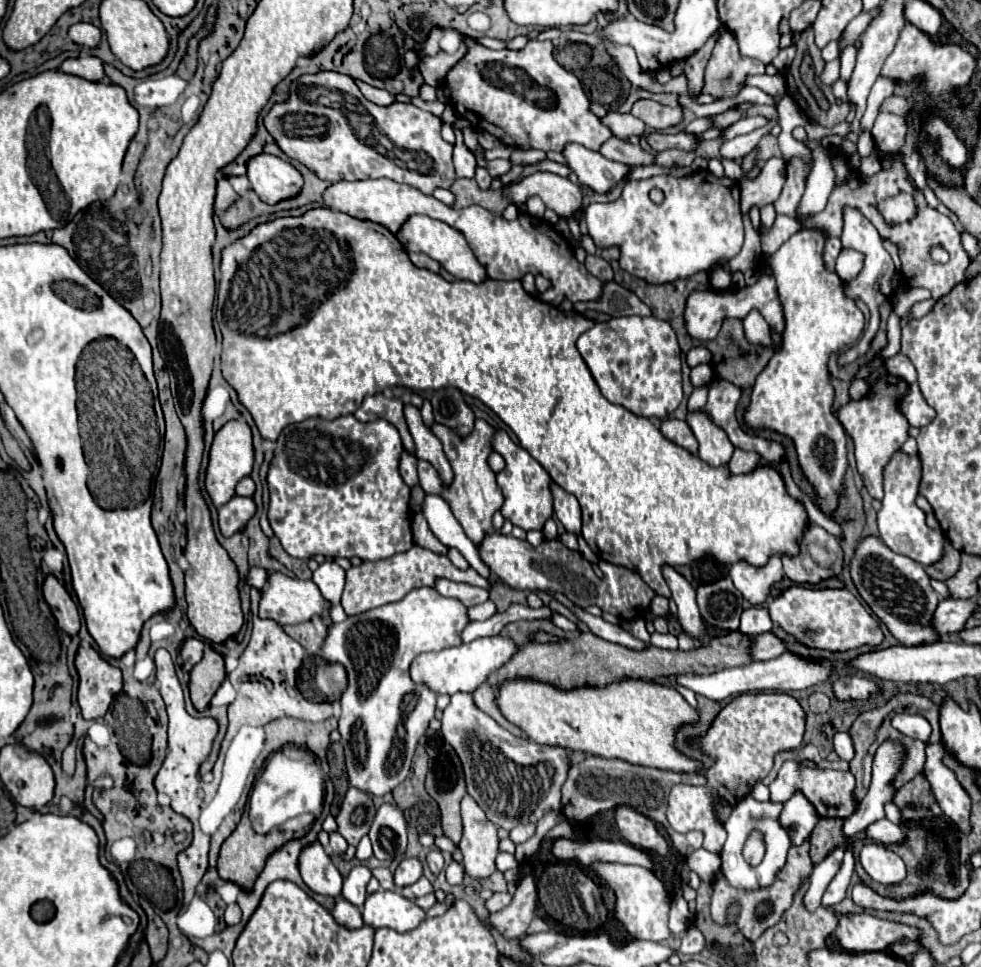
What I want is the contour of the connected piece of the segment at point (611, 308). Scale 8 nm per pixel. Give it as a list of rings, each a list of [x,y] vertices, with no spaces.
[[[616,281],[602,283],[602,295],[596,301],[574,303],[574,309],[578,313],[584,313],[586,309],[596,309],[612,317],[622,317],[622,315],[642,315],[644,317],[652,313],[650,307],[646,307],[632,291],[618,285]]]

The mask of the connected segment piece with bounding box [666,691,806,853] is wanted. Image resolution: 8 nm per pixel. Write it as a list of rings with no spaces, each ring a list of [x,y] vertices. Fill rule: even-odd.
[[[742,693],[734,697],[712,721],[710,729],[690,739],[690,747],[700,749],[708,755],[714,765],[704,771],[706,785],[692,787],[692,785],[674,785],[668,797],[668,811],[666,817],[672,829],[680,833],[688,833],[698,829],[704,833],[704,849],[718,853],[726,841],[724,823],[718,819],[716,803],[726,801],[728,805],[740,803],[744,797],[750,795],[752,787],[762,781],[772,765],[774,757],[780,751],[790,751],[800,747],[804,735],[806,713],[802,705],[788,693]]]

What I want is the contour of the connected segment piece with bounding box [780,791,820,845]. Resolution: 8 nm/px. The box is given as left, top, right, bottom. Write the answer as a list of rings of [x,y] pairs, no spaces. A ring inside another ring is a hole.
[[[796,791],[786,803],[784,803],[784,809],[782,809],[782,825],[784,827],[792,827],[792,839],[794,839],[794,845],[800,845],[804,843],[804,839],[812,833],[814,825],[818,823],[820,815],[816,811],[816,807],[804,797],[802,791]]]

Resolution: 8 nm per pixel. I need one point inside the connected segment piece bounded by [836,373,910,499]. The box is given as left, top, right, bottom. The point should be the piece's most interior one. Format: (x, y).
(876, 423)

